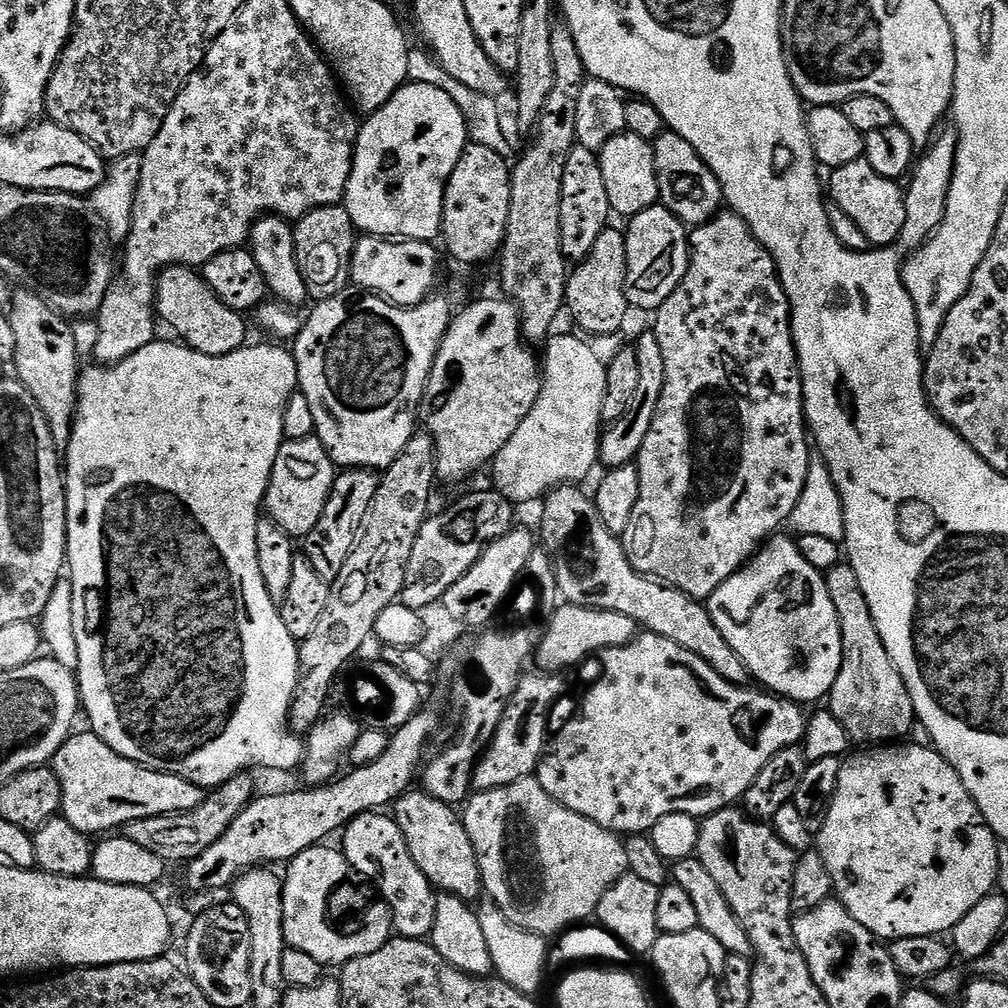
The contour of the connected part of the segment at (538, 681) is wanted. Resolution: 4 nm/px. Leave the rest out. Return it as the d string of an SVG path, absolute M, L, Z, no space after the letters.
M535 670L519 677L516 689L512 692L512 697L508 700L508 705L504 711L502 722L494 734L494 738L489 742L488 749L476 762L476 769L472 775L472 786L476 792L489 792L498 790L502 786L510 786L510 782L518 782L522 778L533 775L536 767L540 764L540 758L544 755L546 739L544 735L548 732L548 711L552 708L552 703L564 692L564 676L553 674L543 670Z

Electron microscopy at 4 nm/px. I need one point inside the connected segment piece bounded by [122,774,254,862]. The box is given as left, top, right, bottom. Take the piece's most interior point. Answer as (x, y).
(182, 836)

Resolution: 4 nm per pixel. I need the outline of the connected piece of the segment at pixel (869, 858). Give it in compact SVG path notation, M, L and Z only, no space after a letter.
M901 743L899 746L872 746L867 750L860 750L857 756L849 755L847 759L841 763L840 773L838 774L838 790L834 790L834 802L830 802L830 814L826 814L826 822L822 826L822 830L818 834L818 851L822 862L826 862L826 870L830 870L830 878L832 879L832 890L835 899L843 904L844 909L854 918L858 918L858 922L862 922L862 926L866 926L866 930L870 930L872 935L884 942L891 942L898 938L910 938L911 936L940 936L941 934L951 933L952 929L970 910L974 910L974 906L978 906L978 902L982 902L982 898L993 895L994 889L997 887L996 876L999 873L998 868L998 850L999 843L996 835L990 830L988 823L984 821L983 814L978 810L978 806L974 802L974 798L970 798L970 794L966 790L966 786L962 782L962 778L954 770L954 766L950 766L950 762L946 762L944 757L931 746L923 748L920 744Z

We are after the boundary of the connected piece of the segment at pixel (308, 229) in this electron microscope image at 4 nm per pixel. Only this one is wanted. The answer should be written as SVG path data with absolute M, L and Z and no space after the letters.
M331 204L325 208L315 208L308 212L294 224L294 242L296 243L296 257L298 270L302 270L302 279L306 282L306 290L313 301L329 300L345 291L352 278L352 255L356 249L358 229L353 224L347 208L340 204Z

